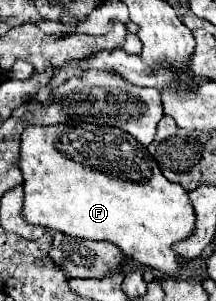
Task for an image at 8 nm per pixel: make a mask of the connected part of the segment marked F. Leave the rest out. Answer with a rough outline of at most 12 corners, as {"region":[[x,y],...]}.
{"region":[[31,125],[27,223],[179,275],[187,191],[115,127]]}

